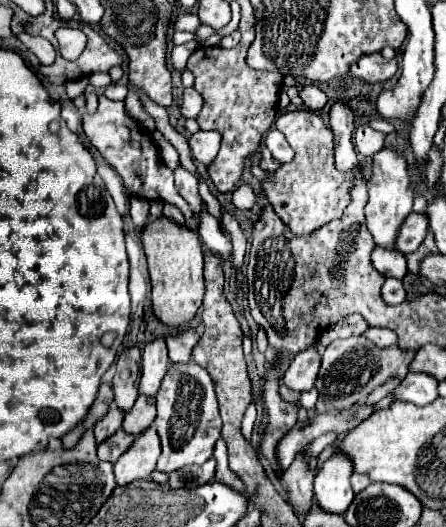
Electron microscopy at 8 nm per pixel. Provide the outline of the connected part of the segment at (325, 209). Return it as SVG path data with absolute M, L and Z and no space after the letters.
M292 110L292 112L284 112L278 116L276 120L276 128L286 136L288 144L292 144L296 156L292 162L282 164L278 170L274 172L264 172L266 178L260 180L262 184L262 194L268 198L268 202L274 206L276 214L280 216L280 220L290 228L292 234L302 236L302 234L312 234L314 230L322 228L326 222L332 222L336 218L340 218L344 214L344 208L352 202L352 186L354 186L354 176L350 172L340 172L334 164L334 134L332 130L322 122L322 118L312 112L312 110Z

